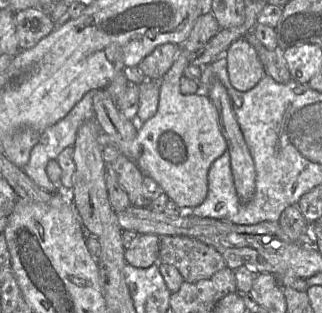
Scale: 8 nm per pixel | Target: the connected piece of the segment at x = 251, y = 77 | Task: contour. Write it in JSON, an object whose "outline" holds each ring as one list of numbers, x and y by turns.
{"outline":[[244,38,229,46,226,60,229,80,238,91,251,90,266,74,257,51]]}

